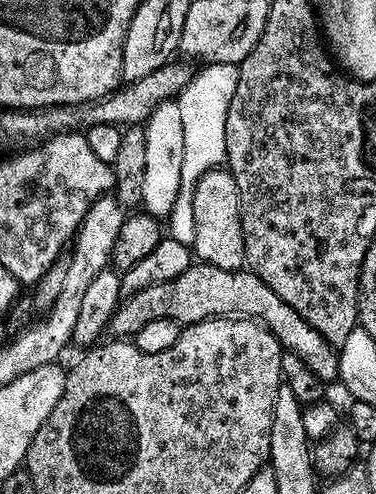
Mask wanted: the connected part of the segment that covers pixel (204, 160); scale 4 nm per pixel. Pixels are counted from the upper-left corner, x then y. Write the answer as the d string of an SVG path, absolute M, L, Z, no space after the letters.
M206 64L193 75L182 90L178 103L182 110L182 178L180 193L174 202L171 214L166 217L166 232L171 239L191 245L194 242L194 202L192 195L196 183L212 168L219 168L226 160L226 114L238 86L239 67L235 64Z

